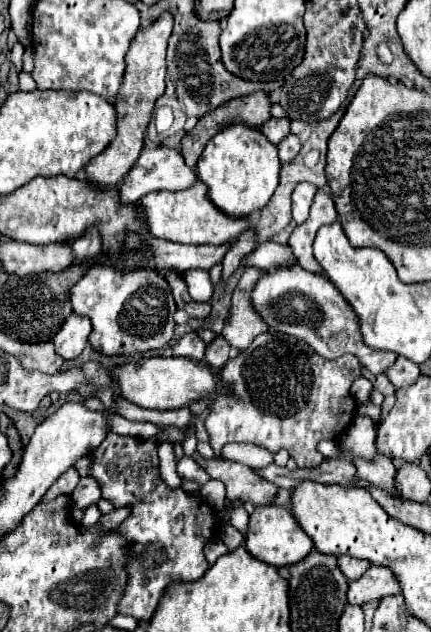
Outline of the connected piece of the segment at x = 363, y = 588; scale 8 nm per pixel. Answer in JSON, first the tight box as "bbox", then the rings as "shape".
{"bbox":[348,565,402,605],"shape":[[[372,565],[362,579],[352,581],[348,587],[348,603],[350,605],[362,605],[372,599],[382,599],[388,595],[402,593],[402,587],[392,571],[380,565]]]}

